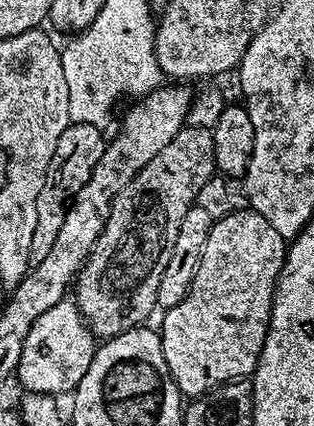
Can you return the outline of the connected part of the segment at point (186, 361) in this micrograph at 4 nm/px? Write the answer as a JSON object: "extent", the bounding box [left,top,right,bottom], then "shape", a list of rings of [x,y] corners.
{"extent":[160,207,287,398],"shape":[[[249,207],[232,215],[224,215],[219,221],[214,222],[208,231],[202,258],[196,267],[196,275],[188,287],[188,295],[180,299],[176,307],[161,314],[160,336],[164,363],[168,363],[168,371],[183,398],[201,397],[217,385],[240,381],[253,374],[270,326],[274,288],[284,267],[287,248],[287,238],[282,237],[280,231],[274,230],[268,219],[264,219],[264,215]]]}

